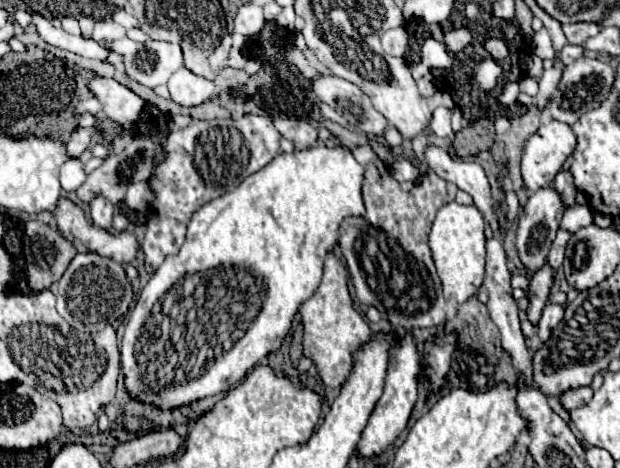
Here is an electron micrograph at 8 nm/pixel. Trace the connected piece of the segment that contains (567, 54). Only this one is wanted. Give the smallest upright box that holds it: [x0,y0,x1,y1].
[560,45,584,65]

